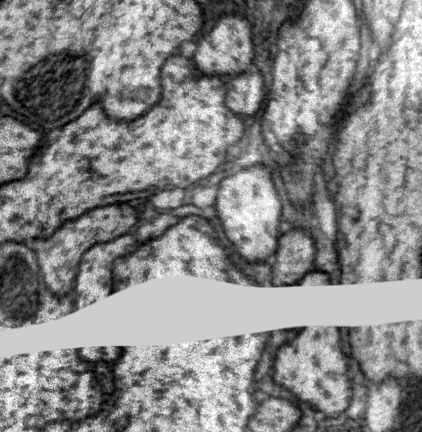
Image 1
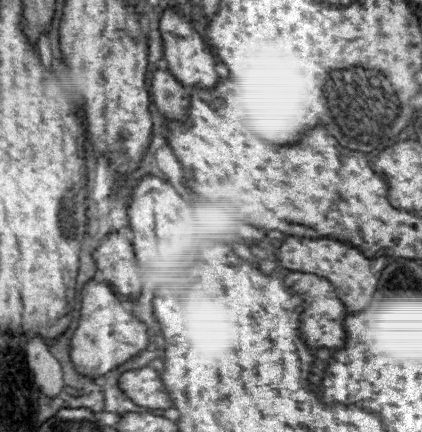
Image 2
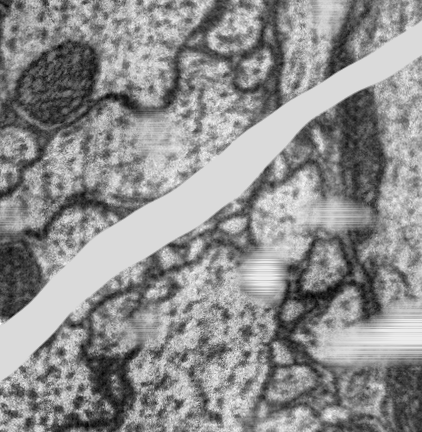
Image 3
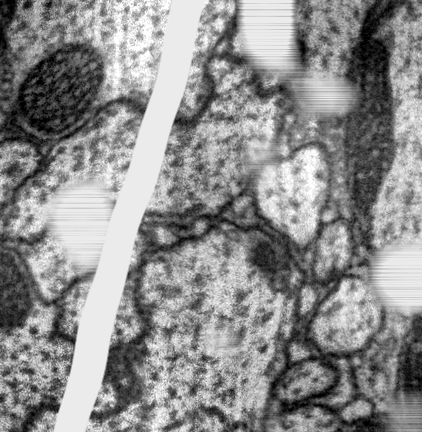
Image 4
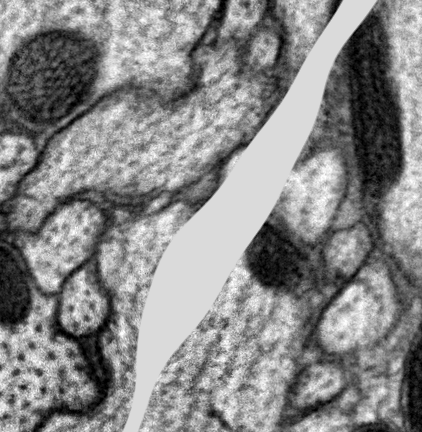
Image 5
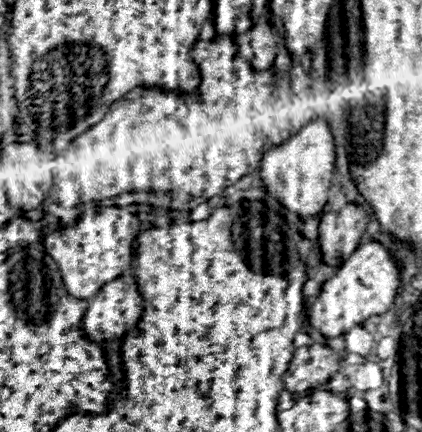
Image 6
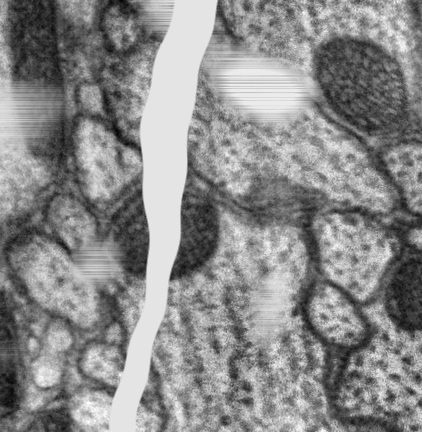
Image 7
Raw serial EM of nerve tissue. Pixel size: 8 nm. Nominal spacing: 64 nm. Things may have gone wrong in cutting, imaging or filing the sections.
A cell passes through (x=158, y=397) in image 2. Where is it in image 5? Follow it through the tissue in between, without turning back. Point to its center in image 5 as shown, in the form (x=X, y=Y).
(x=320, y=382)

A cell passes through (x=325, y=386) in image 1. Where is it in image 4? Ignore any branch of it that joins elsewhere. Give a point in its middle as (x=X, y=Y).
(x=351, y=315)

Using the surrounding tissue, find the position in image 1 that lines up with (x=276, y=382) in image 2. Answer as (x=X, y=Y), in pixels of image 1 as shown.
(x=147, y=391)

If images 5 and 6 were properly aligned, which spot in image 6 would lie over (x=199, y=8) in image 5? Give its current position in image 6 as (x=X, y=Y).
(x=192, y=12)

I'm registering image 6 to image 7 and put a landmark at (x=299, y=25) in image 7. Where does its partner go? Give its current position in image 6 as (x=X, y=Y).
(x=128, y=24)

